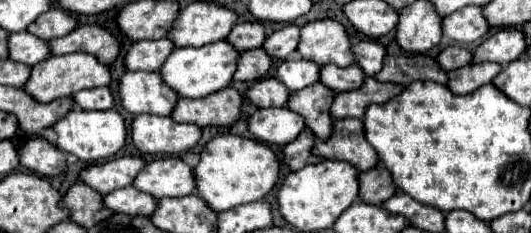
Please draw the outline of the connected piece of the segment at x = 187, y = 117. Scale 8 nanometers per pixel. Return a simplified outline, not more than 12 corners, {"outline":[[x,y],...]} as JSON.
{"outline":[[234,87],[204,99],[182,97],[172,113],[178,123],[232,125],[242,117]]}

